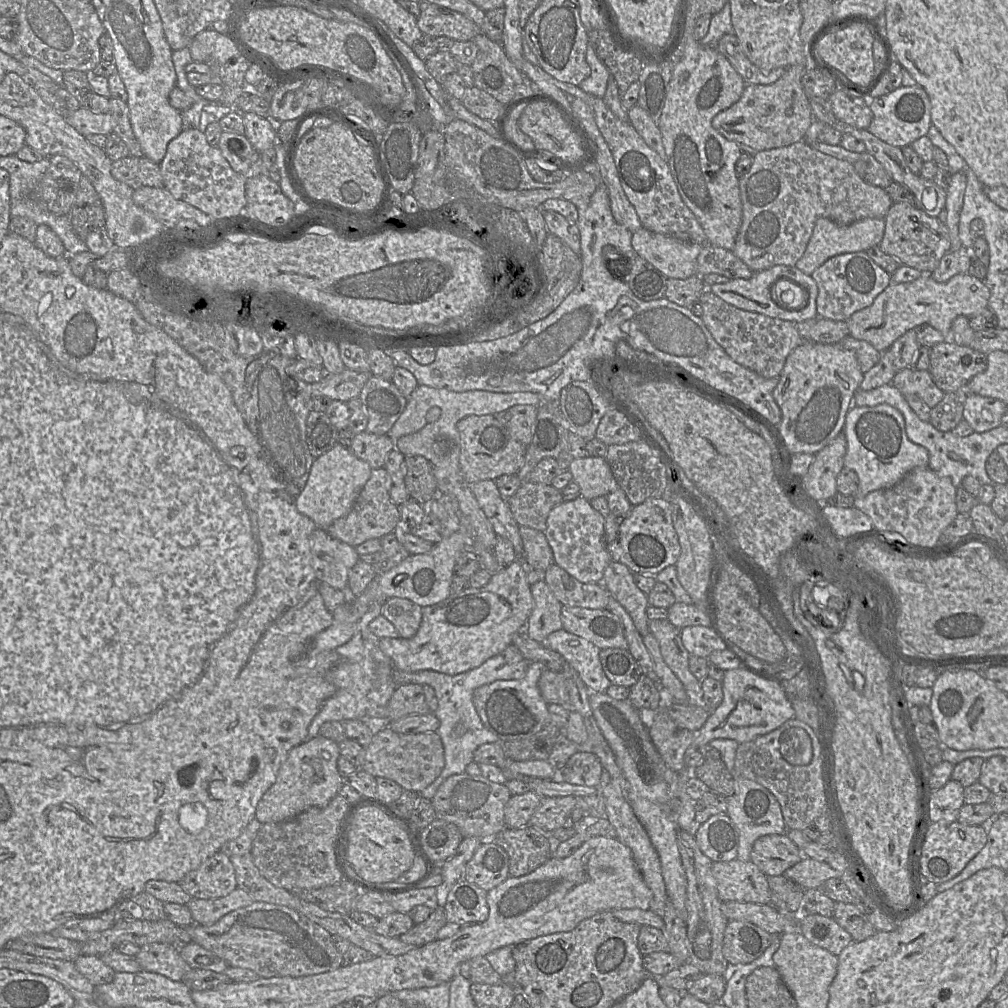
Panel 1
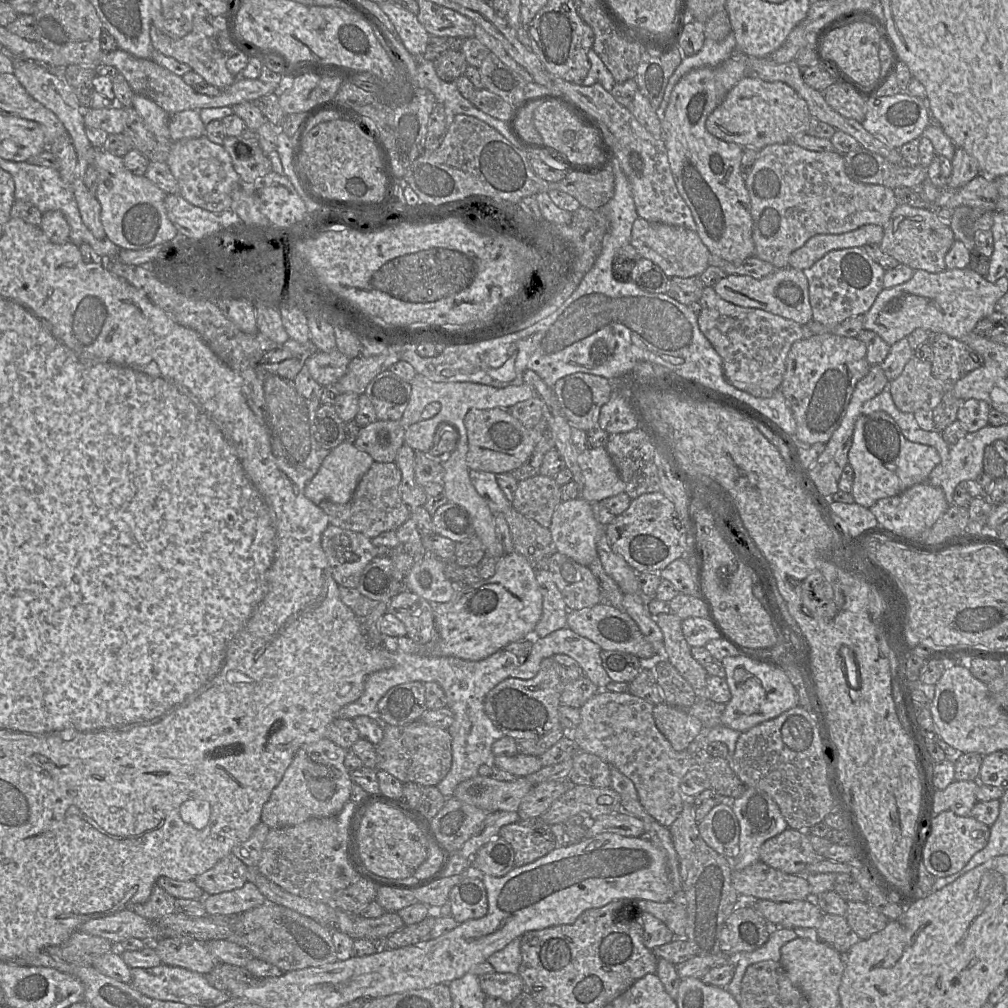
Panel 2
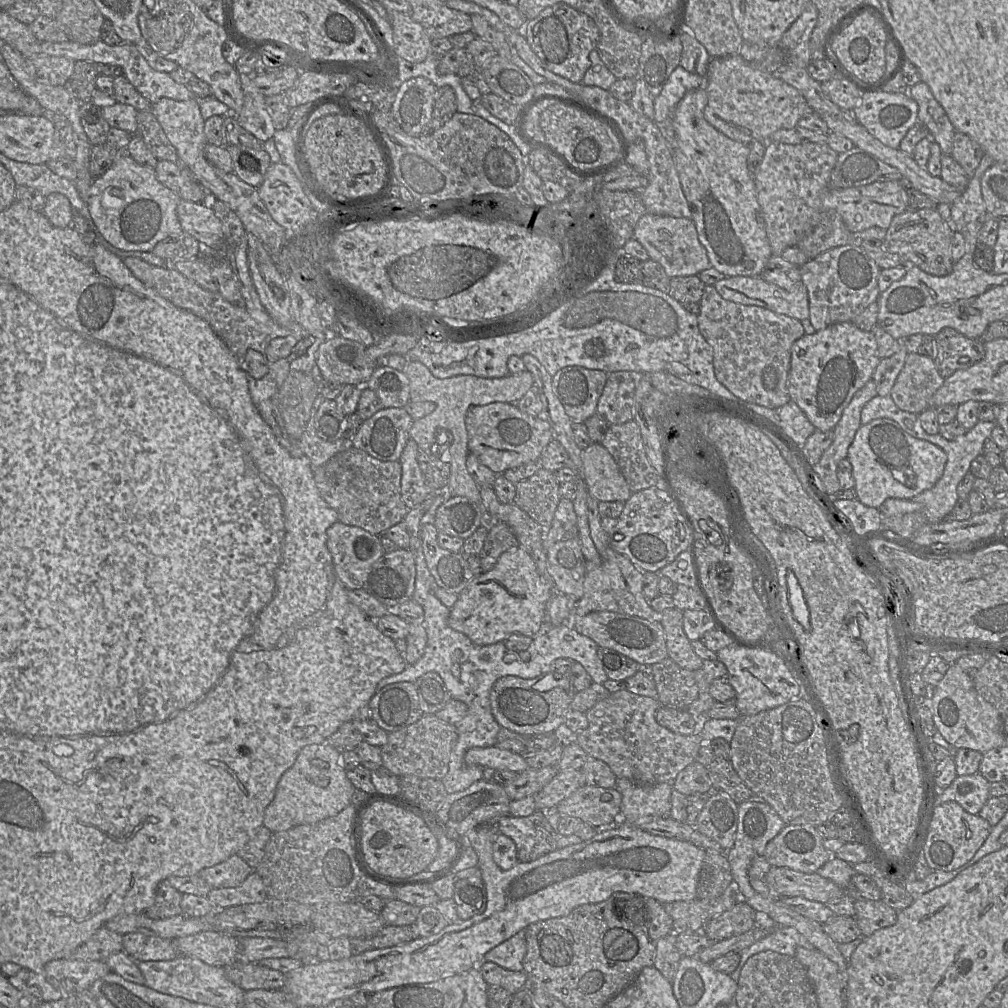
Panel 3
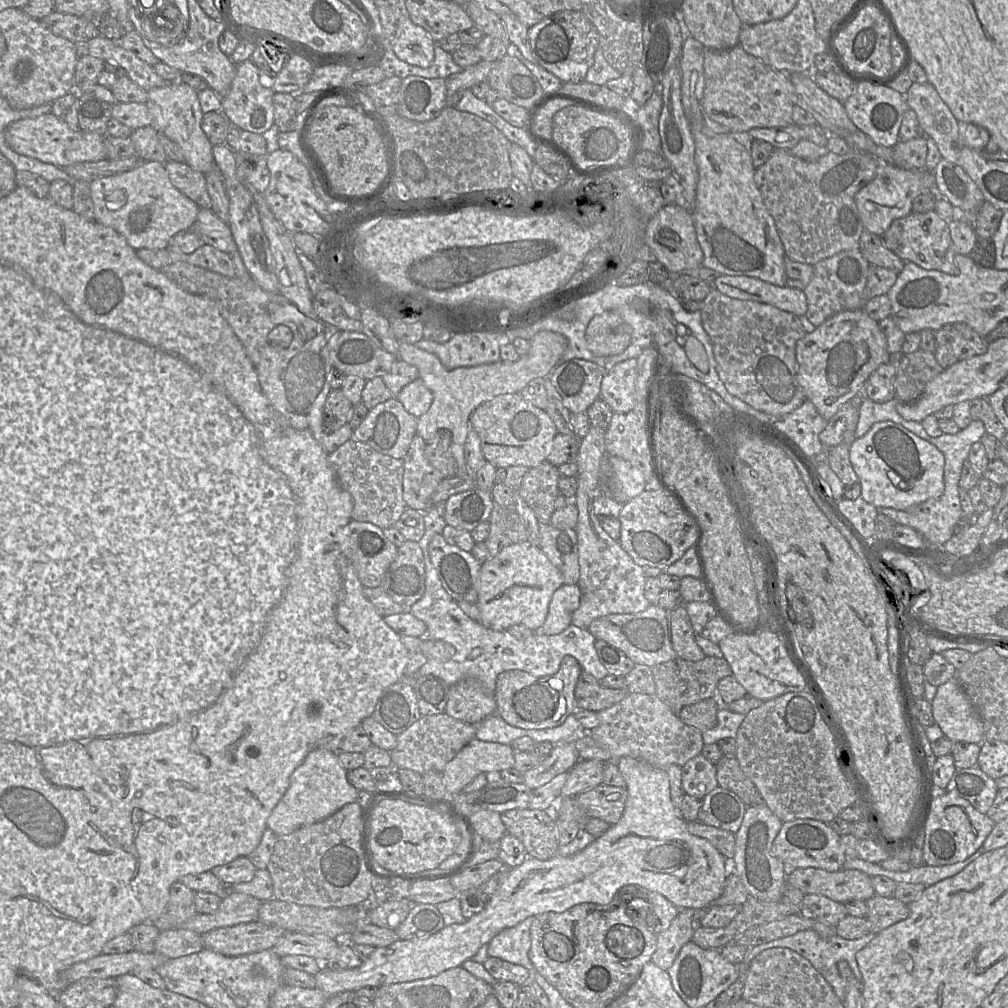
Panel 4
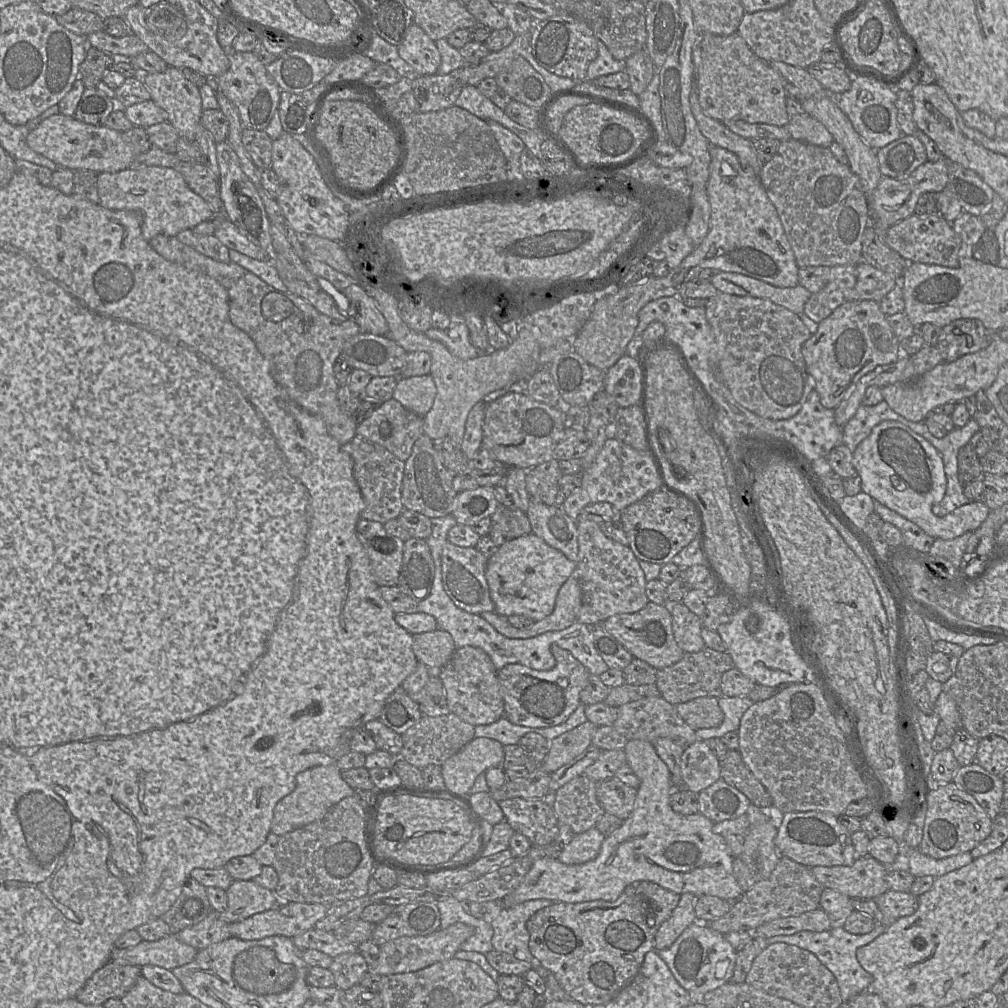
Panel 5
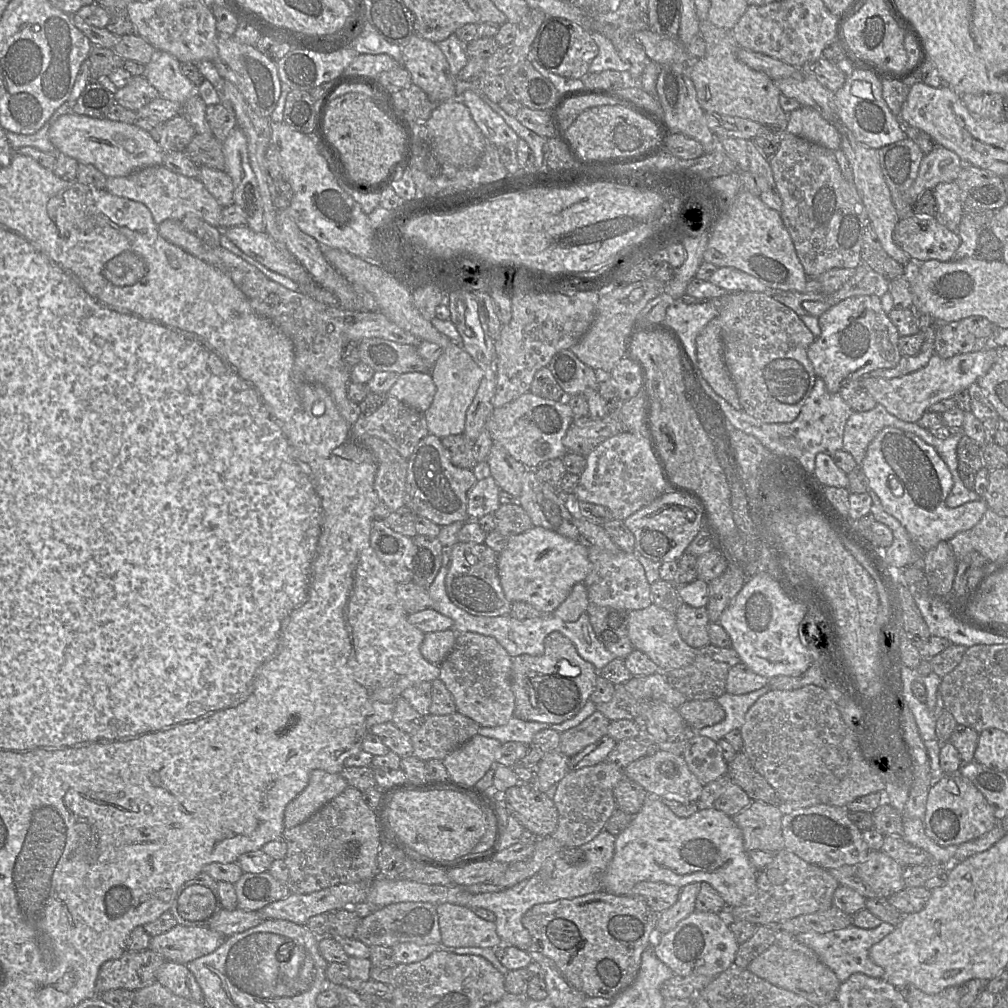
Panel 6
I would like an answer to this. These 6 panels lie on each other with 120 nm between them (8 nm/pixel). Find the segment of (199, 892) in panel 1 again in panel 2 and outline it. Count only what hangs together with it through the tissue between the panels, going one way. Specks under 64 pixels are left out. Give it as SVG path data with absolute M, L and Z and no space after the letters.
M230 852L193 880L205 895L219 894L241 888L248 881L248 867Z

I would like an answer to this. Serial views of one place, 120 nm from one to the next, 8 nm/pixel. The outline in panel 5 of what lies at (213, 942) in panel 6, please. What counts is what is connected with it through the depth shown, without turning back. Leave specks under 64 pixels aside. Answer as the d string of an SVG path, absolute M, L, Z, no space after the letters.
M175 934L156 941L142 940L126 949L113 949L111 961L136 966L155 965L172 970L194 960L199 950L180 941Z

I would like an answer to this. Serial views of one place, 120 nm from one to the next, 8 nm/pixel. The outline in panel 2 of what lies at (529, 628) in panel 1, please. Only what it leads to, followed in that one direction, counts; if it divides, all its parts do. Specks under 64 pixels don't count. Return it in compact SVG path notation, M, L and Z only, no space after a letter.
M548 569L535 570L535 577L543 597L543 610L533 637L543 638L567 626L569 610Z

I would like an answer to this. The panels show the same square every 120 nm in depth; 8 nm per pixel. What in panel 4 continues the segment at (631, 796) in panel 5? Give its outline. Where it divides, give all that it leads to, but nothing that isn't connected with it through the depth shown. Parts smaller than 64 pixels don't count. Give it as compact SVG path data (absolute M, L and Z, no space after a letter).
M600 784L576 796L588 818L599 818L610 825L621 819L626 800L626 788Z

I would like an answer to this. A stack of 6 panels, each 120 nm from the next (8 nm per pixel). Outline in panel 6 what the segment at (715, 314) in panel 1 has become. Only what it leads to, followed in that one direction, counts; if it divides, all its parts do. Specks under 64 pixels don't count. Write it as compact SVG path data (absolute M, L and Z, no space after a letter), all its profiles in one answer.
M728 292L718 300L723 358L742 409L763 423L794 421L816 380L814 368L807 356L807 349L815 336L792 309L762 292Z

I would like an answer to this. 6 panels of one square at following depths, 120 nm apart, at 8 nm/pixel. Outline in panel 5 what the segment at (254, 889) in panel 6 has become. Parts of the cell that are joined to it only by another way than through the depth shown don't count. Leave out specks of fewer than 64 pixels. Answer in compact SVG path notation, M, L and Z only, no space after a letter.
M233 880L226 892L228 906L225 911L217 913L226 923L244 920L281 903L275 891L272 892L253 880Z

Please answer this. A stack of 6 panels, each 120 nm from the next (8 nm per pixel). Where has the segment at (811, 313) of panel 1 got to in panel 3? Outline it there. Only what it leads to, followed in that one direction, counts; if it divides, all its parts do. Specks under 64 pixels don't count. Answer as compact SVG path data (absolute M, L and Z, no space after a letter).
M738 275L725 277L714 287L721 297L735 303L763 307L800 321L809 318L808 292L802 282L784 289L760 276Z

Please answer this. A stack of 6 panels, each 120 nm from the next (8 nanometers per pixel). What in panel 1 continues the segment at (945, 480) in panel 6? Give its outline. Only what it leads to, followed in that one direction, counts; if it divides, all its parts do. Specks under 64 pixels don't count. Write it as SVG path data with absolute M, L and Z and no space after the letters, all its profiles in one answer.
M883 403L874 407L853 404L846 416L844 434L847 440L844 465L846 468L854 470L859 478L855 498L863 498L875 490L892 487L917 467L929 467L928 450L908 438L902 413L889 404Z

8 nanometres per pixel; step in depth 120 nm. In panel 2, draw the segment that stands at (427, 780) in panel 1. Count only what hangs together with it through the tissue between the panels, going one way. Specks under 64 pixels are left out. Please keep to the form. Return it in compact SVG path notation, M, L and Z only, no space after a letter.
M420 720L401 726L384 725L383 739L376 746L375 770L386 771L402 783L437 786L451 768L451 744L448 729L429 726Z

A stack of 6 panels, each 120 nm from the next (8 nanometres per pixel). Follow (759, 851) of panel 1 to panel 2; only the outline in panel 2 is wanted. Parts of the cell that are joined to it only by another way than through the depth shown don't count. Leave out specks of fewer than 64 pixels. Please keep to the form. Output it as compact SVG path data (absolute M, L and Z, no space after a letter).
M787 828L760 847L760 861L787 874L802 874L819 856L806 830Z

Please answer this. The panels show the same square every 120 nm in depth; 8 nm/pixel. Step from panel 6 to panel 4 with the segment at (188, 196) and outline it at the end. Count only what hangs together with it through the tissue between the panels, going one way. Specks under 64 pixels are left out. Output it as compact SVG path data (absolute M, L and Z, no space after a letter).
M141 161L131 170L95 179L90 193L95 221L117 231L135 250L167 248L172 237L196 222L200 210L171 183L165 165L156 161Z

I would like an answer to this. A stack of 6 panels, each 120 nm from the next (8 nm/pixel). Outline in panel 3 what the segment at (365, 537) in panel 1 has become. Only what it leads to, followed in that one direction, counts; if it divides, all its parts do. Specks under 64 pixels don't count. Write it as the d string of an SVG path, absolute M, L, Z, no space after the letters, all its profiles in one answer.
M353 446L340 453L341 456L338 460L341 467L336 479L330 479L327 476L324 466L314 468L314 480L321 497L337 512L338 521L349 526L362 528L375 535L381 535L390 527L403 521L408 513L408 508L401 496L402 468L399 460L381 461Z

